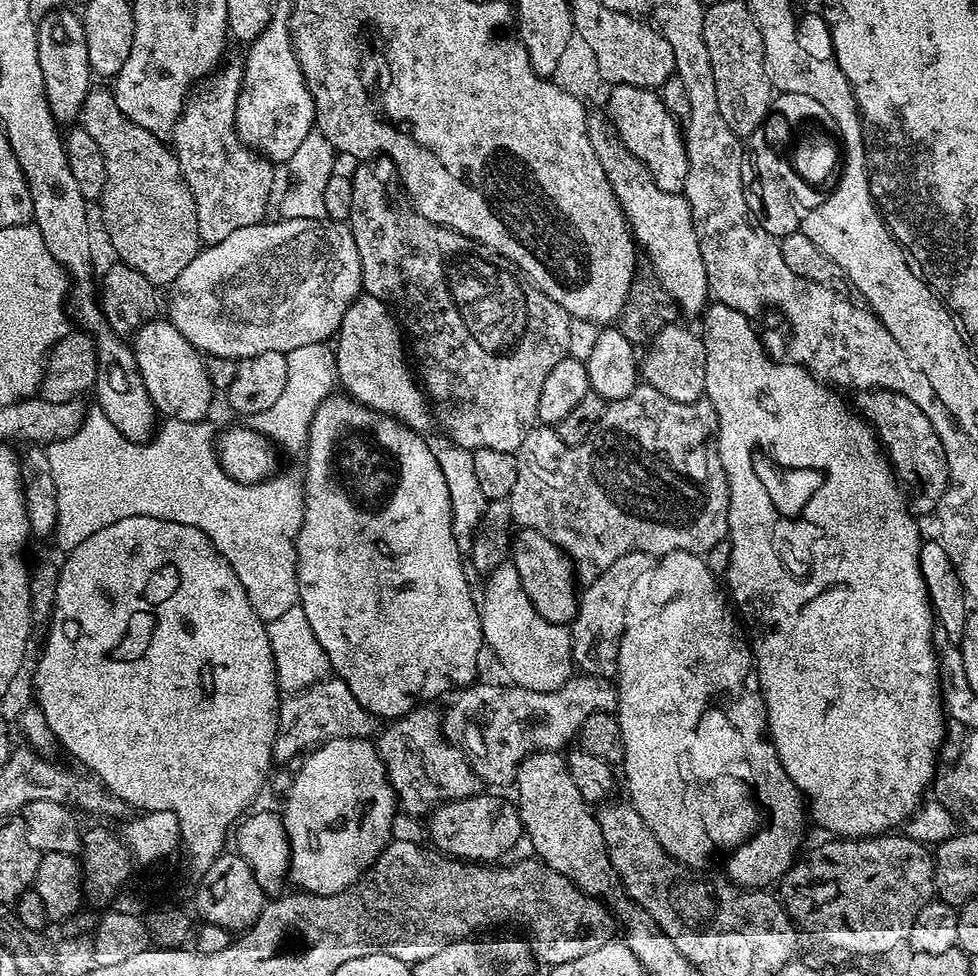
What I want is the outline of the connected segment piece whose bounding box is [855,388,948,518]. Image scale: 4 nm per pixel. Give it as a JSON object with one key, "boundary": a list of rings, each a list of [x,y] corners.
{"boundary":[[[873,388],[861,391],[857,396],[860,397],[855,407],[859,415],[872,425],[897,481],[906,489],[906,499],[913,513],[920,518],[927,512],[935,513],[948,485],[948,463],[946,450],[942,450],[934,426],[930,426],[930,418],[926,418],[910,398],[897,392]]]}

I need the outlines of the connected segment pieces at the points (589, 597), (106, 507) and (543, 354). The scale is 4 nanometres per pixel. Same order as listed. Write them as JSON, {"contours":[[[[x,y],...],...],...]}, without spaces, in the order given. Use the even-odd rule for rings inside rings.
{"contours":[[[[641,552],[622,554],[614,566],[606,566],[594,582],[590,582],[579,593],[576,616],[570,622],[572,633],[572,663],[585,676],[615,677],[618,670],[620,635],[624,632],[626,606],[630,602],[630,590],[634,582],[655,566],[657,557]],[[585,591],[585,592],[584,592]]],[[[99,410],[89,411],[85,415],[82,426],[78,426],[78,430],[74,430],[74,434],[47,445],[46,451],[50,462],[50,474],[54,478],[54,486],[58,494],[58,522],[54,541],[56,540],[57,546],[64,548],[63,550],[82,546],[82,542],[86,542],[86,538],[90,538],[90,534],[98,534],[98,530],[102,530],[106,526],[110,526],[110,522],[118,522],[122,518],[149,516],[170,522],[182,522],[182,526],[194,526],[198,530],[202,530],[202,534],[206,534],[206,538],[210,538],[210,542],[222,554],[222,558],[226,558],[230,562],[234,574],[238,574],[238,582],[242,582],[242,590],[246,590],[246,598],[250,598],[250,606],[254,606],[254,614],[258,614],[261,620],[267,622],[278,618],[285,610],[290,610],[290,606],[294,606],[299,601],[300,591],[296,577],[296,539],[304,521],[304,485],[299,475],[273,474],[258,484],[239,484],[237,480],[230,479],[224,473],[217,449],[214,447],[214,432],[212,436],[212,428],[208,422],[182,422],[181,420],[165,419],[159,425],[155,435],[143,442],[137,442],[123,436],[118,430],[118,426],[114,426],[114,422],[110,422],[110,418],[106,418],[106,414]]],[[[360,162],[356,169],[352,172],[352,197],[348,200],[348,217],[346,217],[347,223],[352,230],[352,237],[354,238],[354,246],[358,246],[358,258],[360,259],[360,279],[362,281],[362,288],[367,295],[378,298],[383,304],[388,305],[392,310],[392,315],[396,317],[403,335],[406,337],[407,347],[410,349],[415,358],[419,361],[420,372],[418,368],[418,376],[422,381],[423,391],[426,393],[427,399],[430,401],[431,411],[434,413],[435,419],[438,424],[448,431],[448,436],[453,445],[457,448],[466,448],[469,450],[475,450],[478,448],[485,448],[486,450],[506,450],[507,452],[515,452],[516,449],[522,446],[522,438],[526,438],[526,434],[537,423],[536,415],[538,414],[538,394],[542,394],[542,385],[546,382],[546,378],[550,375],[550,370],[554,370],[554,366],[558,366],[558,362],[562,362],[564,357],[568,355],[568,347],[570,346],[570,317],[566,310],[562,310],[562,306],[558,306],[558,302],[554,302],[546,294],[542,294],[542,290],[537,288],[534,290],[528,290],[526,296],[520,296],[520,302],[522,302],[522,328],[516,336],[516,340],[510,340],[508,344],[500,346],[498,352],[494,352],[494,358],[488,358],[480,348],[478,344],[470,338],[470,334],[466,332],[466,328],[460,326],[460,320],[456,316],[456,312],[450,312],[448,308],[448,298],[440,292],[438,286],[432,284],[428,270],[432,268],[426,268],[426,266],[432,266],[432,260],[430,260],[430,254],[438,254],[440,250],[450,250],[450,248],[462,248],[464,246],[464,236],[458,234],[454,230],[450,230],[446,226],[441,224],[432,224],[429,220],[420,220],[417,222],[415,219],[404,221],[404,214],[391,204],[388,198],[388,188],[384,185],[384,180],[371,168],[371,163]]]]}

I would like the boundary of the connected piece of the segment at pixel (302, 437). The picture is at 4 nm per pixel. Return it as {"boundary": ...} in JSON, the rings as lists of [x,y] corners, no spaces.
{"boundary":[[[331,343],[298,346],[286,353],[286,387],[282,390],[278,402],[270,410],[250,417],[250,426],[255,432],[268,437],[273,445],[285,448],[288,452],[303,453],[308,447],[308,431],[312,425],[318,406],[326,397],[333,395],[338,388],[336,374],[336,354]]]}

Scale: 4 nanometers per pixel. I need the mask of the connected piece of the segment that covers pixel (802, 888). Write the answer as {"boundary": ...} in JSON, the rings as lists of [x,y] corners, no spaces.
{"boundary":[[[909,836],[828,838],[784,873],[778,896],[801,929],[817,932],[844,952],[880,956],[907,941],[918,910],[933,899],[935,879],[933,853]]]}

